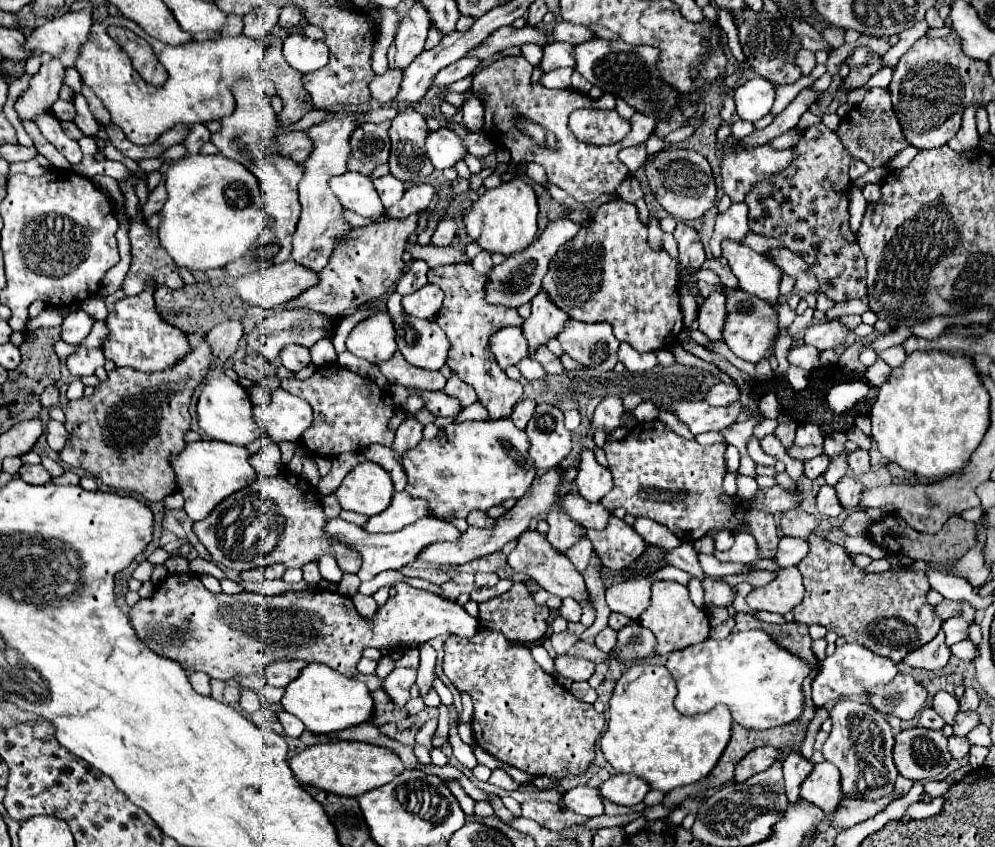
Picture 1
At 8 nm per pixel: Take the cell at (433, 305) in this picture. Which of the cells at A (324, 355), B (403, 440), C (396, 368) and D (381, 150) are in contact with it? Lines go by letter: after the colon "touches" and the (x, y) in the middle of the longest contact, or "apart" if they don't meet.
A: apart
B: apart
C: apart
D: apart

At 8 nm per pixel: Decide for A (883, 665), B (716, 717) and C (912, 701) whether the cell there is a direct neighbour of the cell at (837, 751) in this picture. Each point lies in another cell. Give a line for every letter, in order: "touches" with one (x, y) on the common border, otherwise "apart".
A: touches (848, 697)
B: apart
C: touches (876, 708)

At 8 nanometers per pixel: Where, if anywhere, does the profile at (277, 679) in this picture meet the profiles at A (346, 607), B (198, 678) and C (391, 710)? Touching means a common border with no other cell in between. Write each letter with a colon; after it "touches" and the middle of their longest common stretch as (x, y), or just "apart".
A: touches (286, 659)
B: apart
C: apart

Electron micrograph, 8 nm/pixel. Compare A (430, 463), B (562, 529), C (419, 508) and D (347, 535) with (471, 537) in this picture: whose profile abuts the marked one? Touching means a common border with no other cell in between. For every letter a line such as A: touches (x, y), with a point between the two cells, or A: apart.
A: touches (527, 489)
B: touches (550, 508)
C: apart
D: touches (438, 541)

